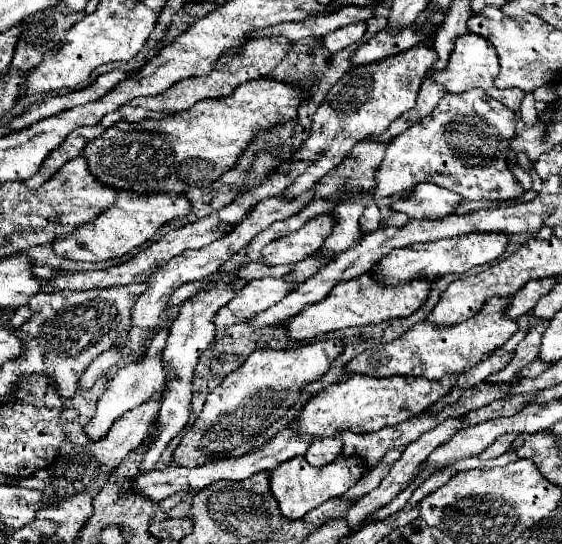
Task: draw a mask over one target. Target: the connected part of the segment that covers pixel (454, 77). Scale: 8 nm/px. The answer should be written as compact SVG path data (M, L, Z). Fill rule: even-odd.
M466 33L466 35L456 39L456 47L454 47L454 51L450 55L450 61L448 61L446 69L434 71L432 73L432 81L442 85L446 93L456 93L456 95L464 93L464 91L470 91L470 89L484 89L484 93L488 93L490 97L498 99L508 109L518 111L526 93L520 91L520 89L504 89L504 91L496 89L494 87L494 77L496 77L498 71L500 71L500 63L498 63L498 55L496 55L494 45L488 39L480 37L480 35Z

